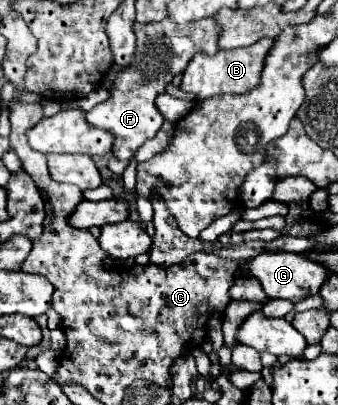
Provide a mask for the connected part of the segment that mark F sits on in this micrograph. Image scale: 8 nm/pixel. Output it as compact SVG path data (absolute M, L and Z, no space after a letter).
M170 18L150 24L134 22L136 34L136 54L130 66L120 68L118 76L112 82L110 98L96 104L88 114L86 120L96 126L104 128L114 134L114 148L112 154L120 160L130 160L136 150L150 138L156 136L160 126L164 124L164 116L156 108L156 96L166 92L166 84L172 82L176 74L182 74L196 52L216 54L218 38L222 28L216 24L214 18L202 18L196 22L176 24Z

